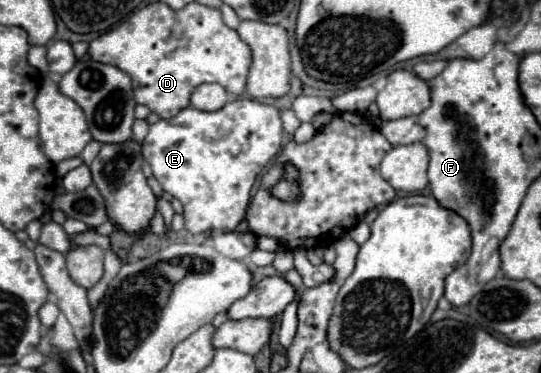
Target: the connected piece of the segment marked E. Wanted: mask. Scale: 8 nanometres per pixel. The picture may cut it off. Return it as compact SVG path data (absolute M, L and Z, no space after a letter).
M237 99L213 113L185 107L175 117L161 119L151 125L143 141L143 157L151 165L155 179L163 185L163 191L171 193L183 203L185 229L189 229L191 233L203 233L211 229L233 231L245 217L249 193L259 171L281 149L281 133L281 113L273 105L265 105L255 99Z

